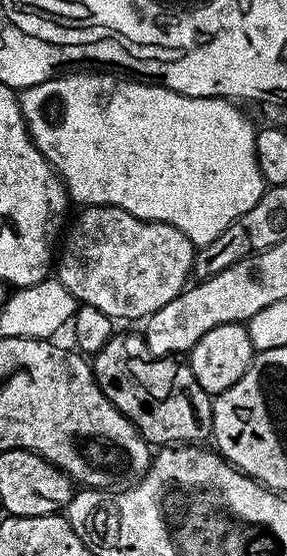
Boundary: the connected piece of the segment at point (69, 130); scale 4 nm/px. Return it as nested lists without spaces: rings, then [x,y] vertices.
[[[94,70],[54,76],[52,80],[46,80],[32,88],[22,89],[18,93],[18,98],[31,141],[37,146],[37,150],[41,150],[43,157],[51,163],[53,170],[67,187],[68,197],[74,203],[76,200],[79,206],[102,204],[108,208],[120,208],[142,220],[165,222],[169,226],[177,226],[177,230],[181,230],[185,238],[192,240],[196,246],[202,246],[213,242],[213,238],[217,238],[217,234],[224,232],[238,216],[253,210],[253,206],[257,206],[257,202],[263,197],[265,181],[261,174],[261,166],[257,166],[256,125],[251,125],[250,118],[239,109],[242,107],[230,99],[218,96],[186,96],[156,84],[145,84],[138,80],[128,80]]]

